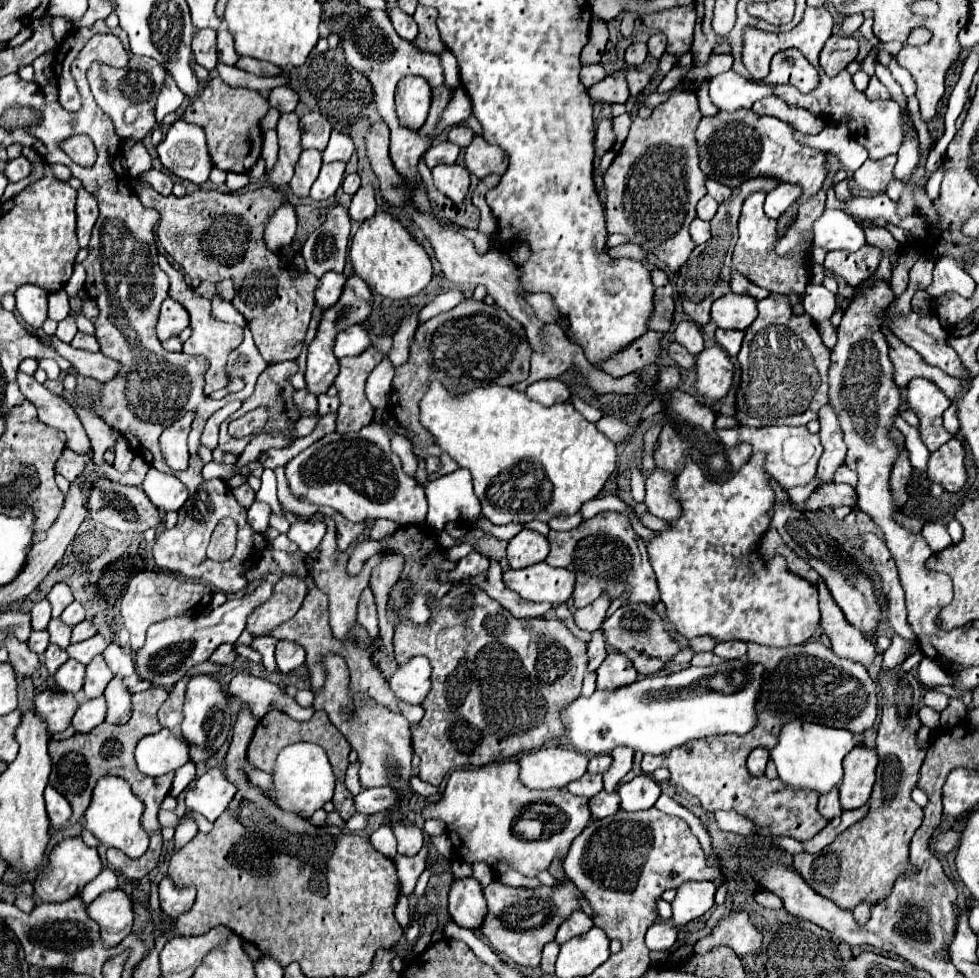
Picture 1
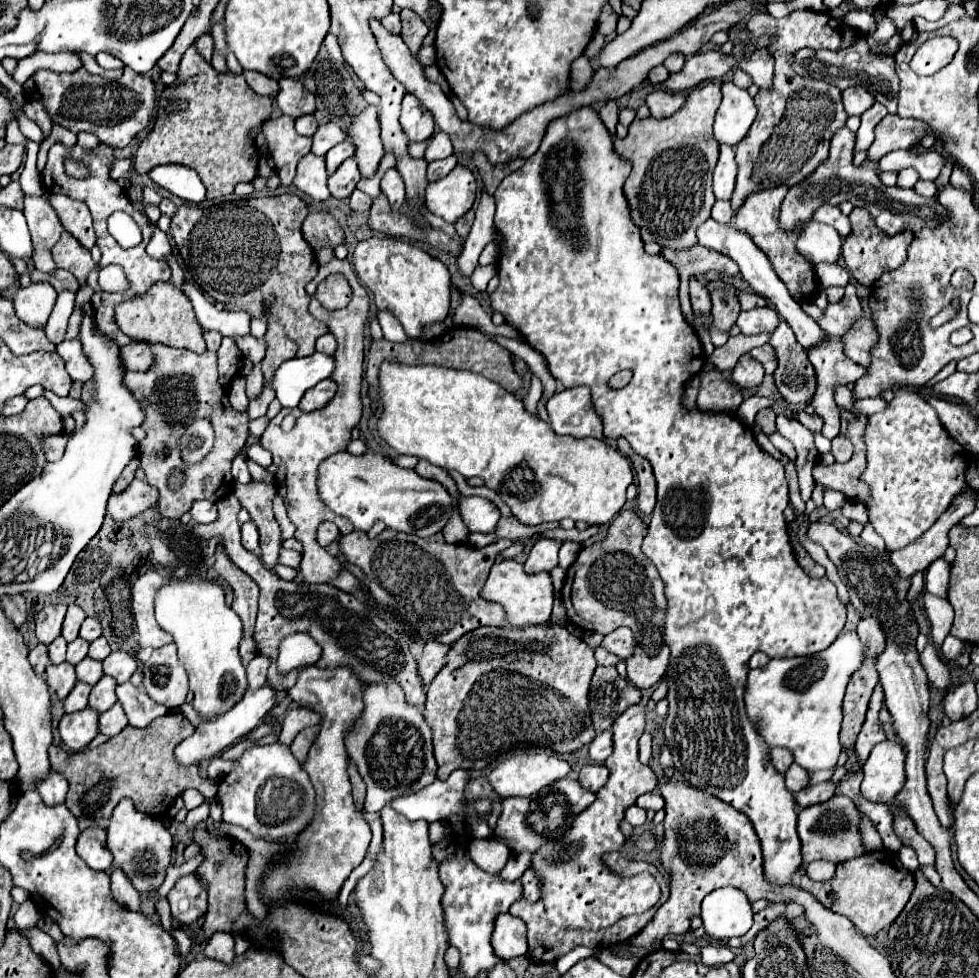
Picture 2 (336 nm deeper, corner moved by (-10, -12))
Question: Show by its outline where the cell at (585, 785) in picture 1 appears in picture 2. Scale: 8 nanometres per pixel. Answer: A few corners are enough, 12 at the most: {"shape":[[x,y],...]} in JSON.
{"shape":[[584,765],[580,785],[596,793],[608,781],[604,765]]}

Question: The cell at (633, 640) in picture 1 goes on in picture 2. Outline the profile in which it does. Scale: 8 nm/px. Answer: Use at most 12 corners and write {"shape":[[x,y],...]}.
{"shape":[[628,627],[604,637],[602,647],[620,659],[632,657],[636,643]]}

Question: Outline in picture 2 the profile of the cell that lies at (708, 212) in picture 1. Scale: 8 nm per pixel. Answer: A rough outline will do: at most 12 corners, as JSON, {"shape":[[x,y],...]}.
{"shape":[[716,201],[712,219],[718,223],[732,221],[732,209],[728,201]]}

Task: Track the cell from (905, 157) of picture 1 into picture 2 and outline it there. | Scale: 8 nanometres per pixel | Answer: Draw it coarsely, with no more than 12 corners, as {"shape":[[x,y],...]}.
{"shape":[[912,169],[898,173],[898,187],[914,187],[918,173]]}

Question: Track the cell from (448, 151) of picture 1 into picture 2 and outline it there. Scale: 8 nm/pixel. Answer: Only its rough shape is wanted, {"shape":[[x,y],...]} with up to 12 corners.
{"shape":[[454,155],[428,163],[428,181],[446,177],[456,167]]}

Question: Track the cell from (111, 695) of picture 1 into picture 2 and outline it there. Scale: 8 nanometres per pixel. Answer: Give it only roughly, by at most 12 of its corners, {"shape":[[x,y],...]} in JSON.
{"shape":[[132,683],[116,695],[132,727],[148,727],[168,707]]}

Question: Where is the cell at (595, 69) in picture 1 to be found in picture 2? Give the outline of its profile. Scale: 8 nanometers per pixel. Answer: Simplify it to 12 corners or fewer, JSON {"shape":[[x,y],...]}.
{"shape":[[580,57],[572,65],[570,87],[582,91],[594,77],[588,57]]}

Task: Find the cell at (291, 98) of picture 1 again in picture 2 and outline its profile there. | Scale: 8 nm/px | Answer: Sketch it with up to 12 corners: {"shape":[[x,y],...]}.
{"shape":[[314,115],[296,119],[296,131],[300,135],[314,135],[318,129]]}

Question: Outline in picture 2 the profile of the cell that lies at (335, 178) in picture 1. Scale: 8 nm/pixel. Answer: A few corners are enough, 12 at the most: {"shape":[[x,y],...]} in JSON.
{"shape":[[354,159],[344,161],[328,177],[332,197],[350,197],[360,181]]}

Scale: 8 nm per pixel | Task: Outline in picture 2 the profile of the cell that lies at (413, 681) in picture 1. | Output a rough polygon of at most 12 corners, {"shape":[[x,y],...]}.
{"shape":[[428,641],[418,659],[424,687],[442,669],[450,647]]}

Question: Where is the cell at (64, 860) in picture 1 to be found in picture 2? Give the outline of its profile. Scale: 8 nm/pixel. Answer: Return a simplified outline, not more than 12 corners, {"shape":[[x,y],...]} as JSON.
{"shape":[[88,827],[80,833],[76,853],[90,869],[112,867],[106,831]]}

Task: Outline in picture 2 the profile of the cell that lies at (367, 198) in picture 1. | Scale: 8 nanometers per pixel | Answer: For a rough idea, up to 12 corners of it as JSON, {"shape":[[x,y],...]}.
{"shape":[[388,169],[380,183],[392,211],[404,203],[404,181]]}

